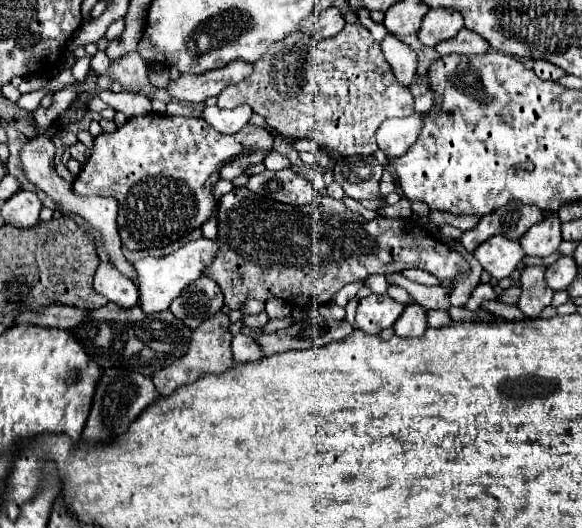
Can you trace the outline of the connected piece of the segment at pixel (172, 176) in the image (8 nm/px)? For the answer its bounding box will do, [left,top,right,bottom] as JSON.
[72,113,274,251]

